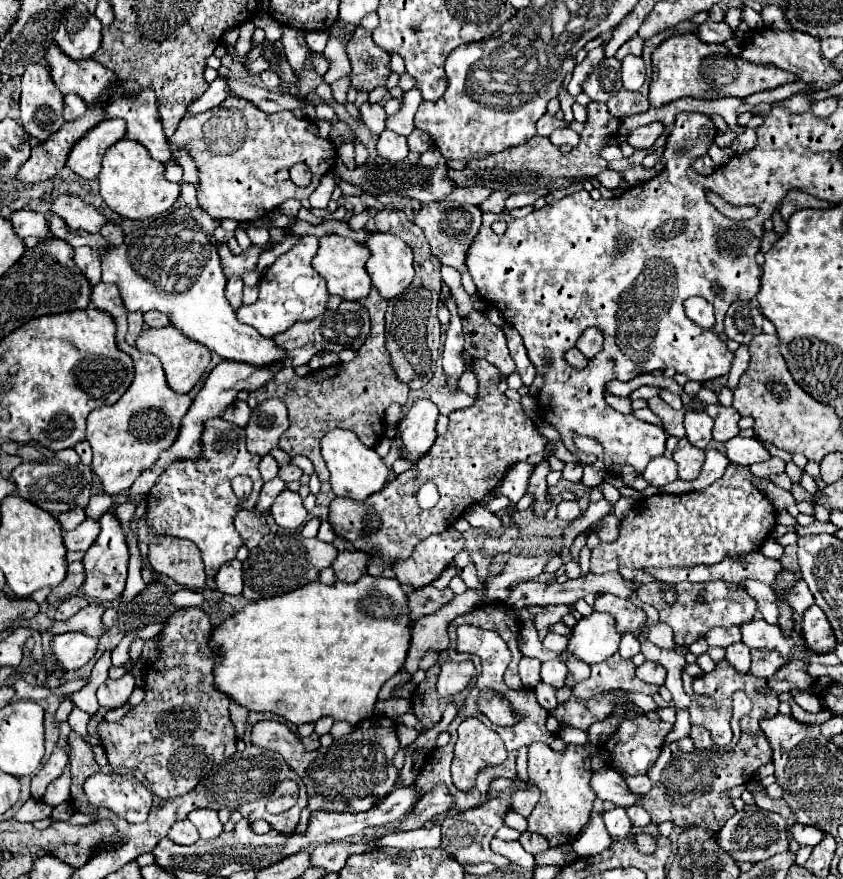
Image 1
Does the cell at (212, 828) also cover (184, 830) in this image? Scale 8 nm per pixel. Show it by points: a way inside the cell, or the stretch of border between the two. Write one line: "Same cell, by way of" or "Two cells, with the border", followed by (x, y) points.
Two cells, with the border (187, 819), (191, 820), (194, 823), (194, 826), (196, 826), (196, 828), (198, 829), (199, 839)

